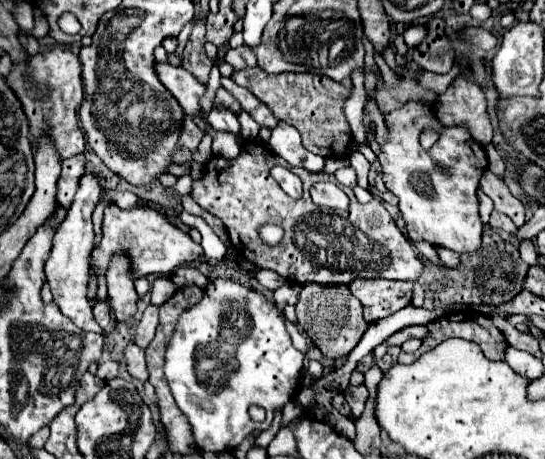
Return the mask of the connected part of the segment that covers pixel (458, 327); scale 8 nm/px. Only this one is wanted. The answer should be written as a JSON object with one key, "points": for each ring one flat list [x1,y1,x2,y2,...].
{"points":[[459,311,443,315,431,323,427,323,427,337,423,339,423,345,415,353,399,353,399,363,413,363,417,361,425,351,431,351,437,343,449,339,449,337,461,337,467,341,473,341,481,347,483,355,489,359,505,359,507,339,505,335,493,325,493,321,481,313,475,311]]}

